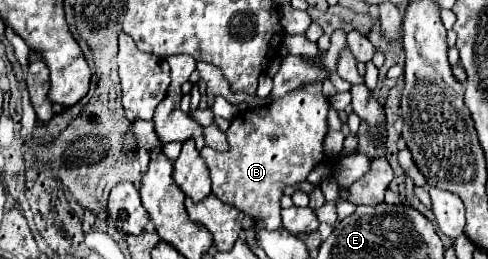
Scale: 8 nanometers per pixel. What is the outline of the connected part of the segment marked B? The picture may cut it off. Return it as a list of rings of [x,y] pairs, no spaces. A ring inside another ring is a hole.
[[[309,83],[301,85],[301,89],[297,89],[295,93],[269,103],[267,107],[239,113],[227,129],[229,151],[217,153],[209,151],[209,147],[201,149],[201,159],[207,163],[207,169],[211,173],[213,193],[221,201],[237,207],[251,219],[257,219],[265,225],[265,211],[275,211],[275,195],[283,195],[285,187],[303,183],[317,163],[327,161],[323,153],[323,139],[327,135],[327,111],[329,99],[321,91],[321,83]]]

